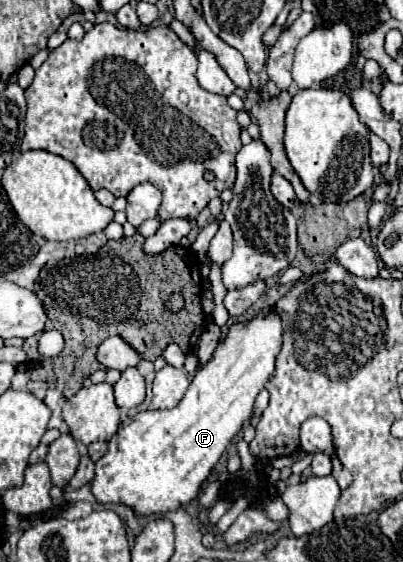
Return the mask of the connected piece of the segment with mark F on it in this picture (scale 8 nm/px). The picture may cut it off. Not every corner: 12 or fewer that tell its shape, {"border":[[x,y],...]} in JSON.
{"border":[[276,310],[234,322],[172,410],[90,482],[136,516],[198,496],[276,368]]}

